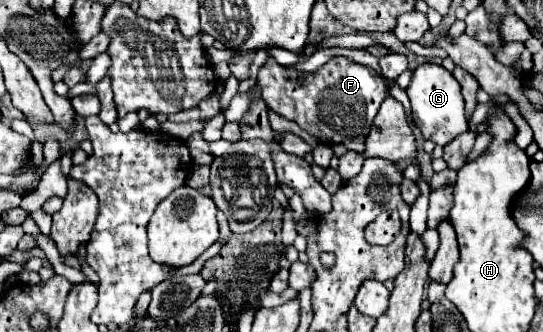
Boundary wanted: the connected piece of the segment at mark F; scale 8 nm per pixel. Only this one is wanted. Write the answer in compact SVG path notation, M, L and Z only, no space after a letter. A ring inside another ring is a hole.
M269 56L257 74L257 82L265 104L273 112L297 122L305 132L325 144L349 142L349 150L355 152L365 150L363 142L381 102L385 100L385 84L379 74L345 56L331 58L317 72L299 72L277 64L275 58Z

